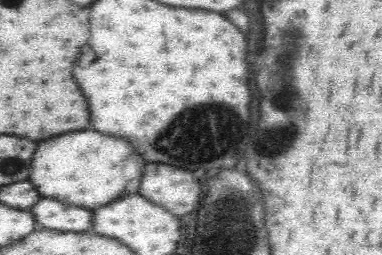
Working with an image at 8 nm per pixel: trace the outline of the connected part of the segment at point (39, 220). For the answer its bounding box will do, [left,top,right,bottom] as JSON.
[29,198,92,233]

